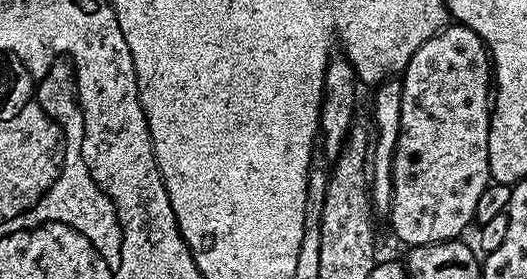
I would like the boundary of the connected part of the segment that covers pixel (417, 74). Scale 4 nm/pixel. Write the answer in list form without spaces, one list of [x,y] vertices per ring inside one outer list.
[[[453,22],[436,32],[415,54],[410,58],[401,80],[403,90],[403,106],[401,107],[401,125],[399,126],[399,138],[393,148],[393,197],[389,203],[387,219],[393,227],[393,232],[405,243],[405,246],[418,244],[441,244],[445,240],[455,240],[462,235],[465,227],[474,223],[476,207],[479,198],[482,197],[486,187],[491,183],[489,174],[489,117],[491,115],[491,61],[489,50],[485,43],[467,26]]]

